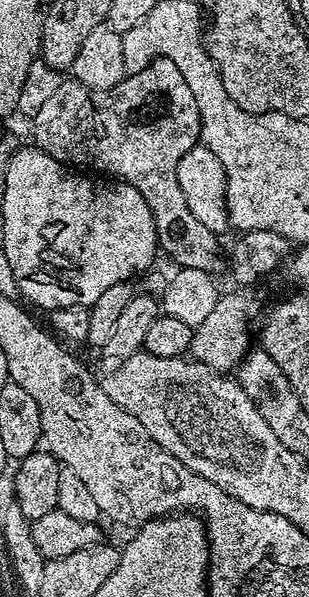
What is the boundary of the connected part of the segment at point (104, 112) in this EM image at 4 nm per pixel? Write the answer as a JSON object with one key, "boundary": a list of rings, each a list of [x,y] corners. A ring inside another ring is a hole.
{"boundary":[[[155,57],[146,68],[125,76],[113,89],[93,89],[90,92],[82,82],[67,80],[36,109],[36,118],[32,121],[35,148],[63,161],[69,167],[79,167],[84,171],[97,169],[100,172],[97,174],[133,185],[146,199],[146,205],[154,215],[159,252],[163,256],[165,253],[173,261],[173,266],[206,271],[213,275],[220,275],[223,269],[225,272],[226,253],[225,250],[224,253],[220,250],[221,238],[194,217],[190,203],[186,203],[186,195],[182,195],[182,187],[178,185],[176,164],[180,162],[182,155],[186,155],[186,151],[190,151],[190,147],[198,144],[200,136],[200,112],[186,79],[182,79],[182,71],[174,67],[169,57]]]}

